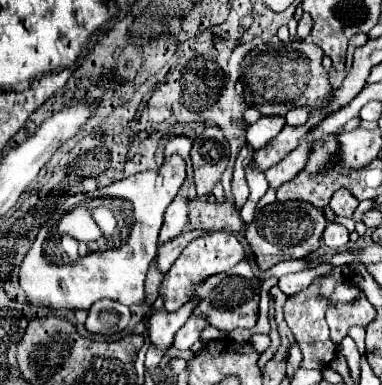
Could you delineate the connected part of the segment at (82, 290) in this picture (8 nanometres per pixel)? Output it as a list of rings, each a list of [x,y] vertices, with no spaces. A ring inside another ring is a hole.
[[[172,155],[168,157],[160,169],[156,171],[144,171],[144,173],[136,173],[130,175],[122,181],[116,181],[102,189],[96,189],[86,194],[78,194],[66,200],[58,207],[57,213],[64,214],[69,208],[78,205],[85,198],[94,199],[97,197],[111,197],[130,201],[132,207],[132,215],[134,215],[134,225],[130,229],[130,237],[124,241],[124,245],[120,245],[118,249],[106,249],[106,251],[98,251],[98,253],[90,253],[84,257],[78,257],[76,261],[64,263],[54,249],[54,245],[50,245],[50,231],[52,227],[44,227],[32,249],[28,251],[26,259],[22,261],[22,269],[20,269],[20,287],[24,289],[24,293],[28,295],[28,301],[32,305],[42,305],[42,307],[54,307],[54,309],[90,309],[92,303],[100,301],[100,299],[112,299],[112,301],[120,301],[124,305],[136,305],[144,301],[144,279],[146,279],[146,271],[156,258],[156,247],[158,247],[158,233],[162,227],[162,217],[166,213],[166,207],[172,203],[172,199],[176,197],[178,189],[182,187],[186,179],[186,163],[184,159],[180,159],[180,155]]]

